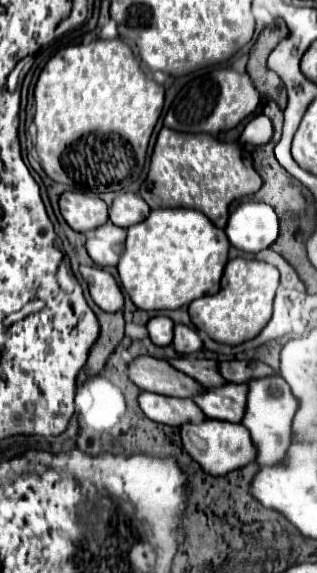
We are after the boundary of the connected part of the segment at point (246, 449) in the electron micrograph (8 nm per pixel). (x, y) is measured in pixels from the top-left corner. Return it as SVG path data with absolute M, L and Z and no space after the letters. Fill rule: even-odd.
M207 418L201 424L185 424L181 426L181 438L183 438L183 448L189 452L189 456L211 476L223 476L229 474L237 468L247 466L249 462L253 462L257 458L257 448L251 440L249 430L245 430L243 424L229 424L229 422L221 422L221 420L211 420ZM191 434L199 436L201 440L205 440L207 450L199 450L193 446L191 442Z

